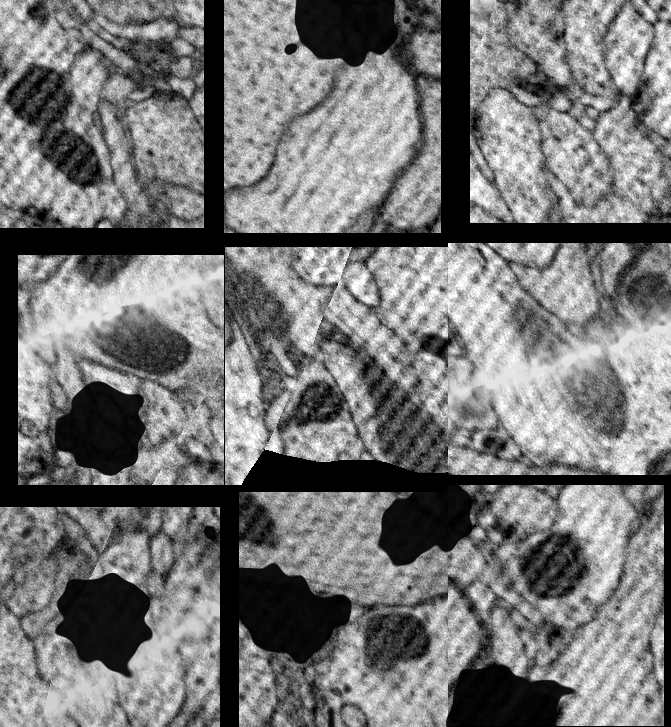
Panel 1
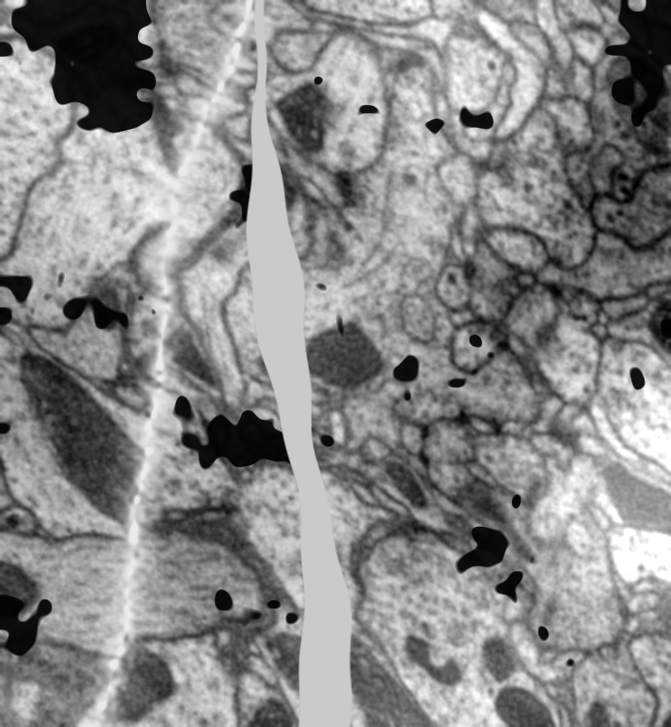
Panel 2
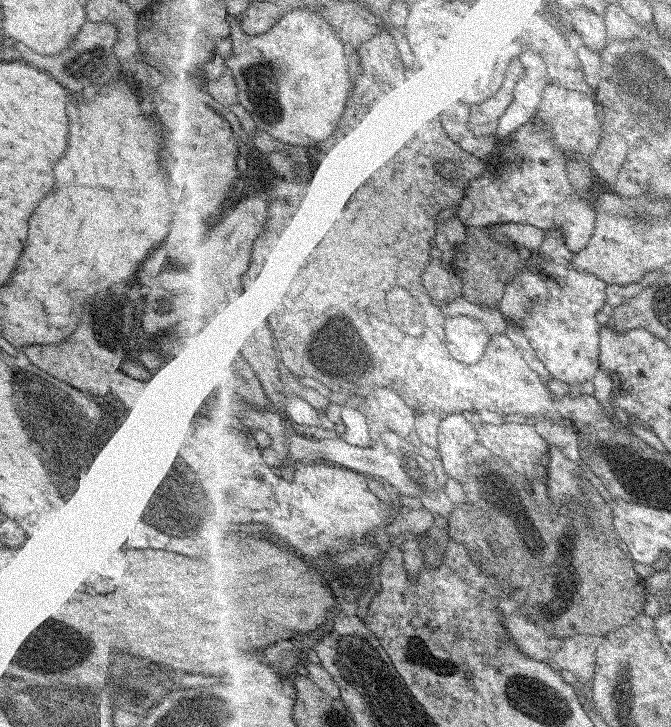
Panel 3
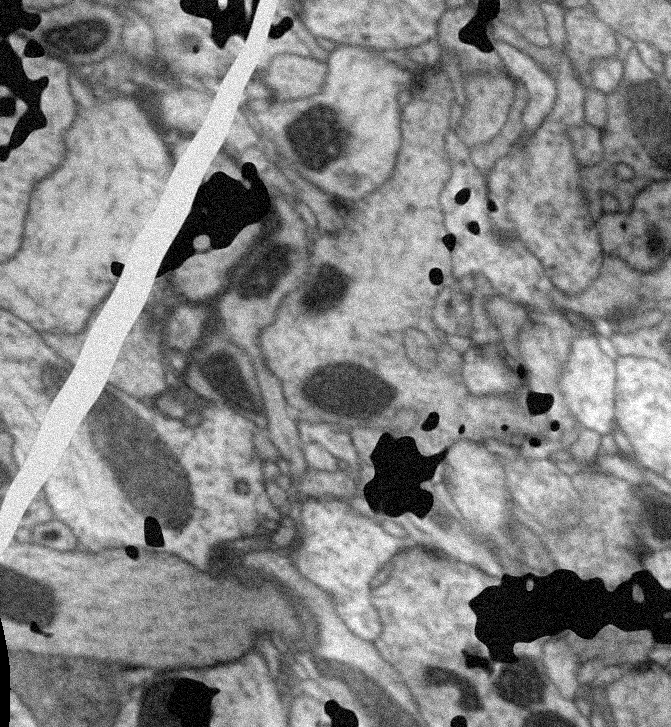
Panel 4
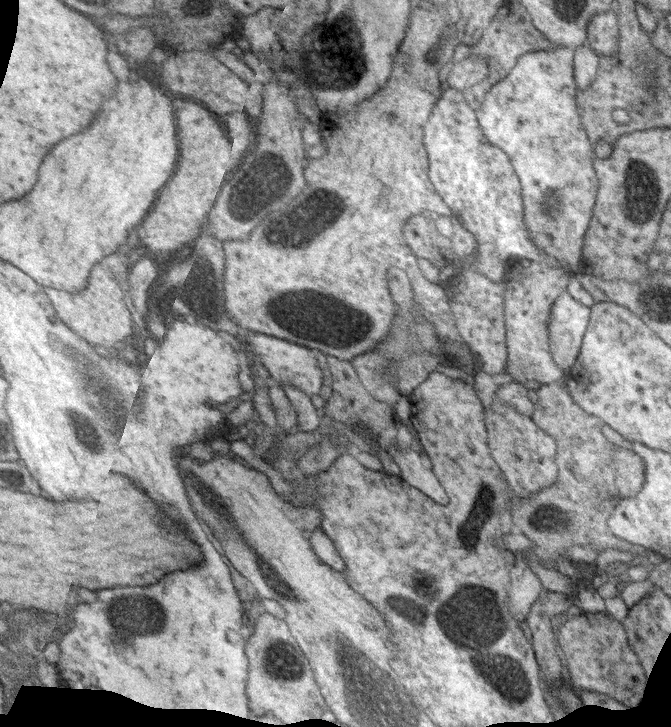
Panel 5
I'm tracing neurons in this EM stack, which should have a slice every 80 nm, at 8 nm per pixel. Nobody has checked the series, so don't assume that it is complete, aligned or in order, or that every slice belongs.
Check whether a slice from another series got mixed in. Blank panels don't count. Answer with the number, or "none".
none

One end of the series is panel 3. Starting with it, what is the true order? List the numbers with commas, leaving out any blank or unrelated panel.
3, 2, 4, 1, 5

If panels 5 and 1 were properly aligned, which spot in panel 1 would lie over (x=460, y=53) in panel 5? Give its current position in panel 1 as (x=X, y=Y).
(x=23, y=587)

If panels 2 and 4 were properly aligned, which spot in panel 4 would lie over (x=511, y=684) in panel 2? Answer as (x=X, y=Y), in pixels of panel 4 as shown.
(x=533, y=706)

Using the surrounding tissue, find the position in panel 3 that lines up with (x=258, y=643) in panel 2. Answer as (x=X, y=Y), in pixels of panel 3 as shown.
(x=319, y=648)

